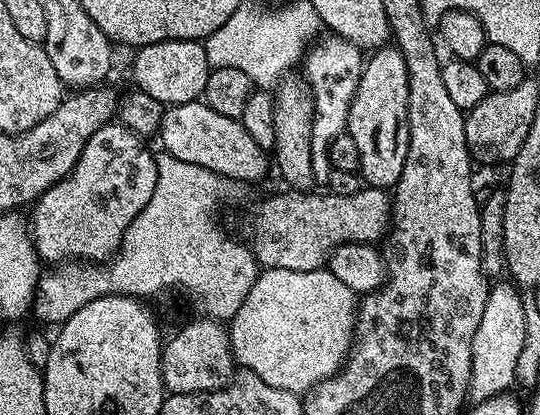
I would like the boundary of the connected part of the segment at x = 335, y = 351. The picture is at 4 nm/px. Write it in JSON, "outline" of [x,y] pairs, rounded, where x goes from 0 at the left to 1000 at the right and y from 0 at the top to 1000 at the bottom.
{"outline":[[[533,646],[487,648],[437,761],[424,769],[426,836],[435,875],[446,889],[465,892],[489,916],[489,925],[504,925],[504,935],[526,935],[557,952],[631,892],[656,822],[657,764],[659,711],[644,684],[622,675],[609,646],[578,655],[541,655]]]}

